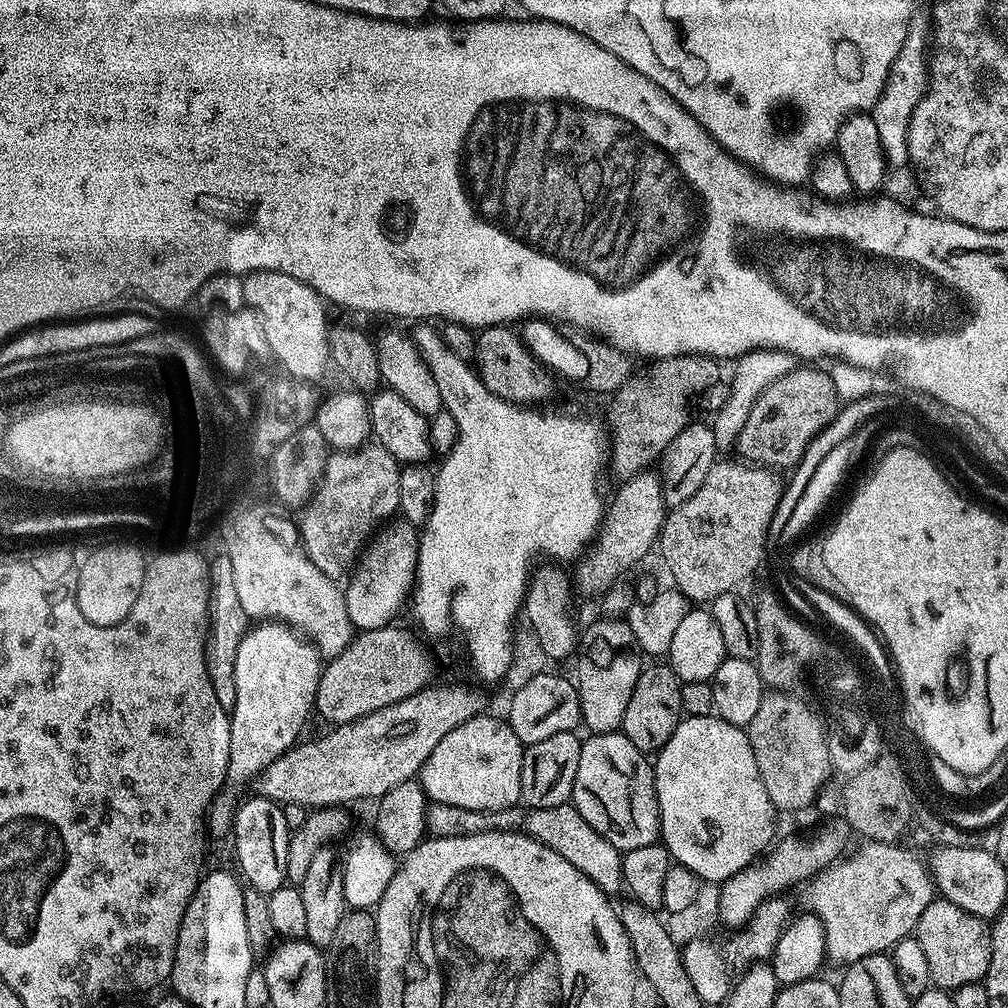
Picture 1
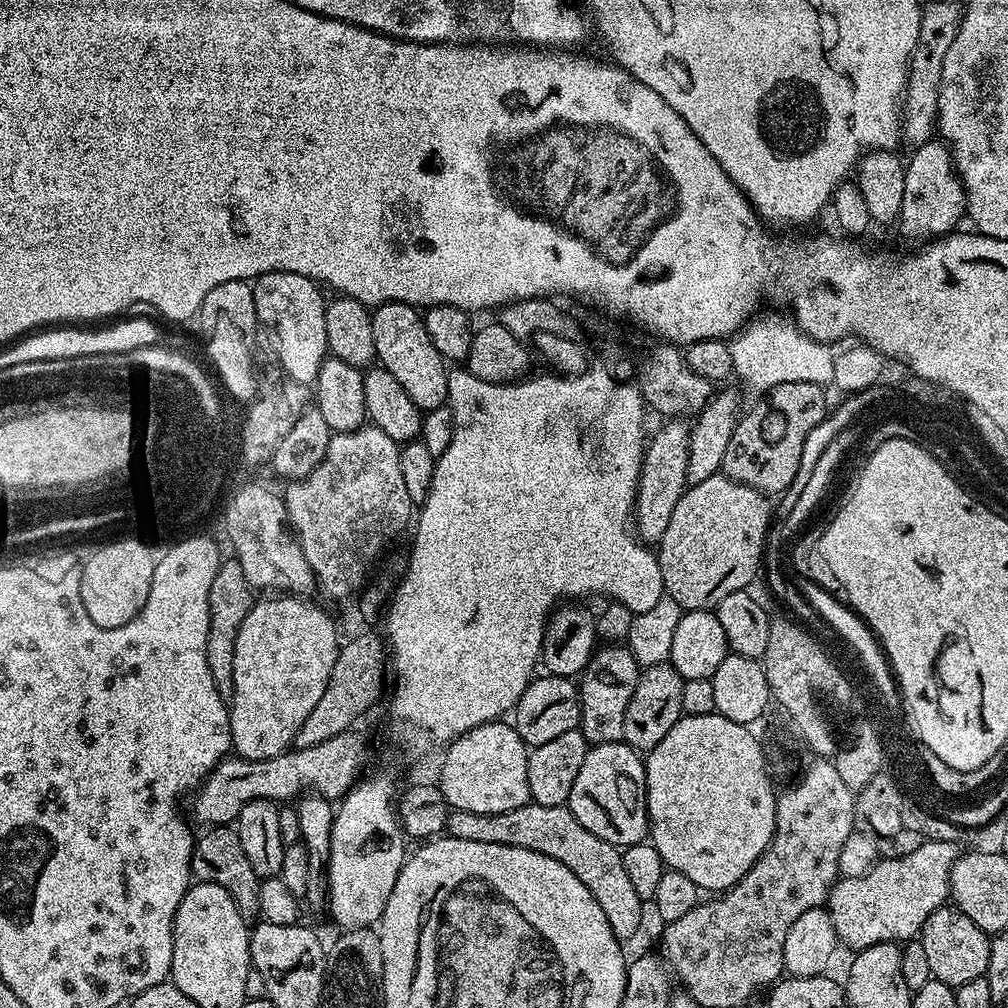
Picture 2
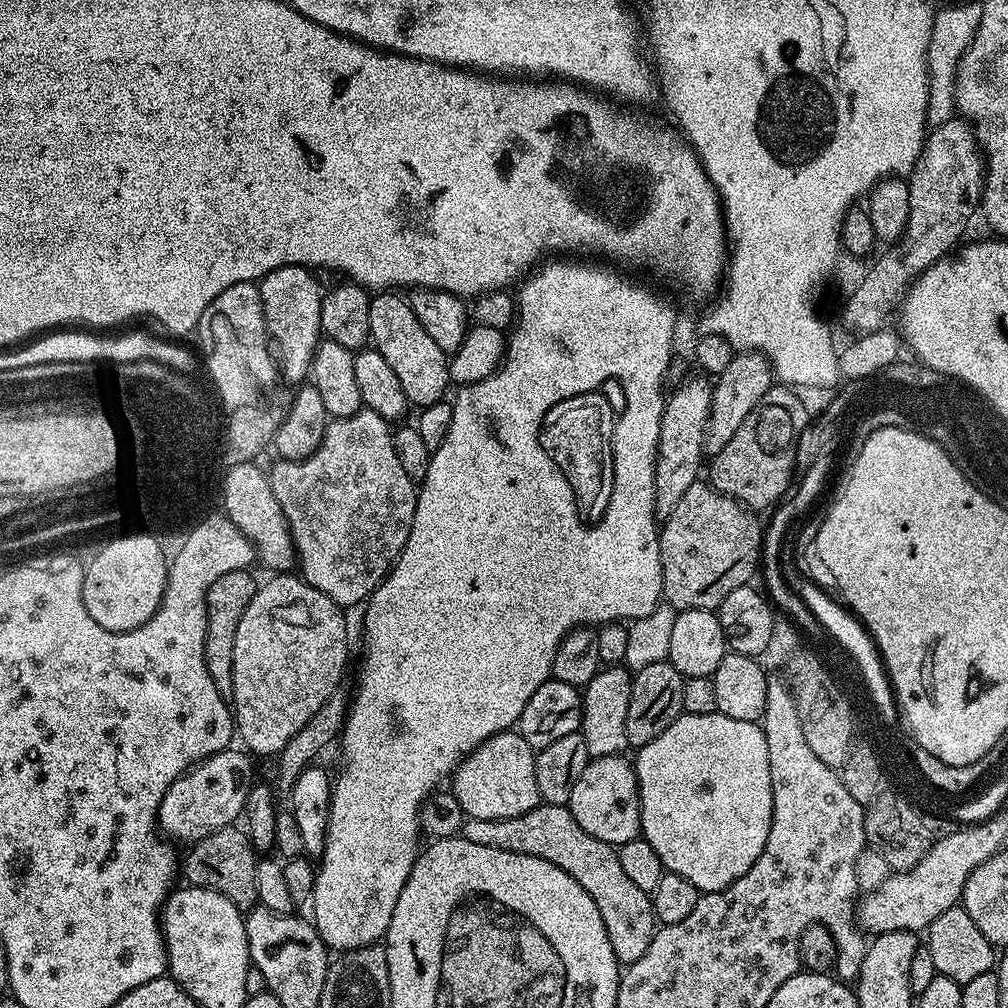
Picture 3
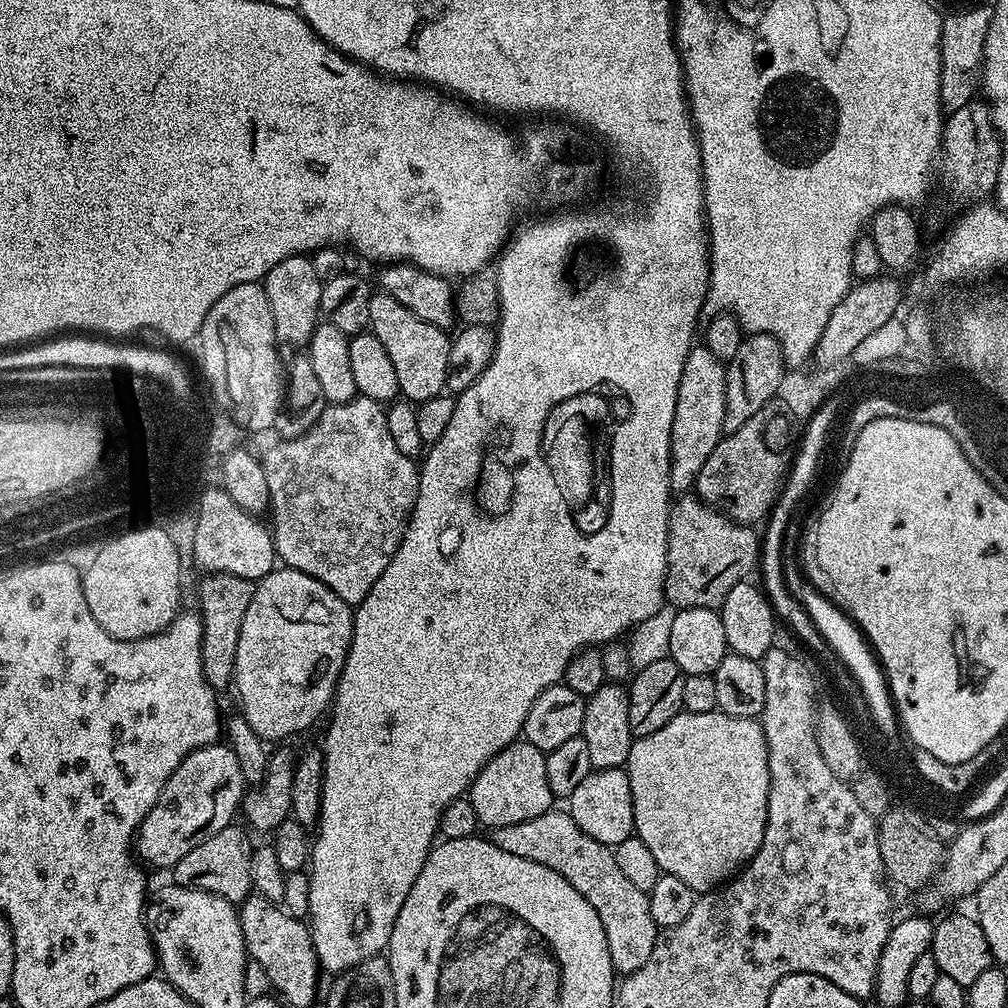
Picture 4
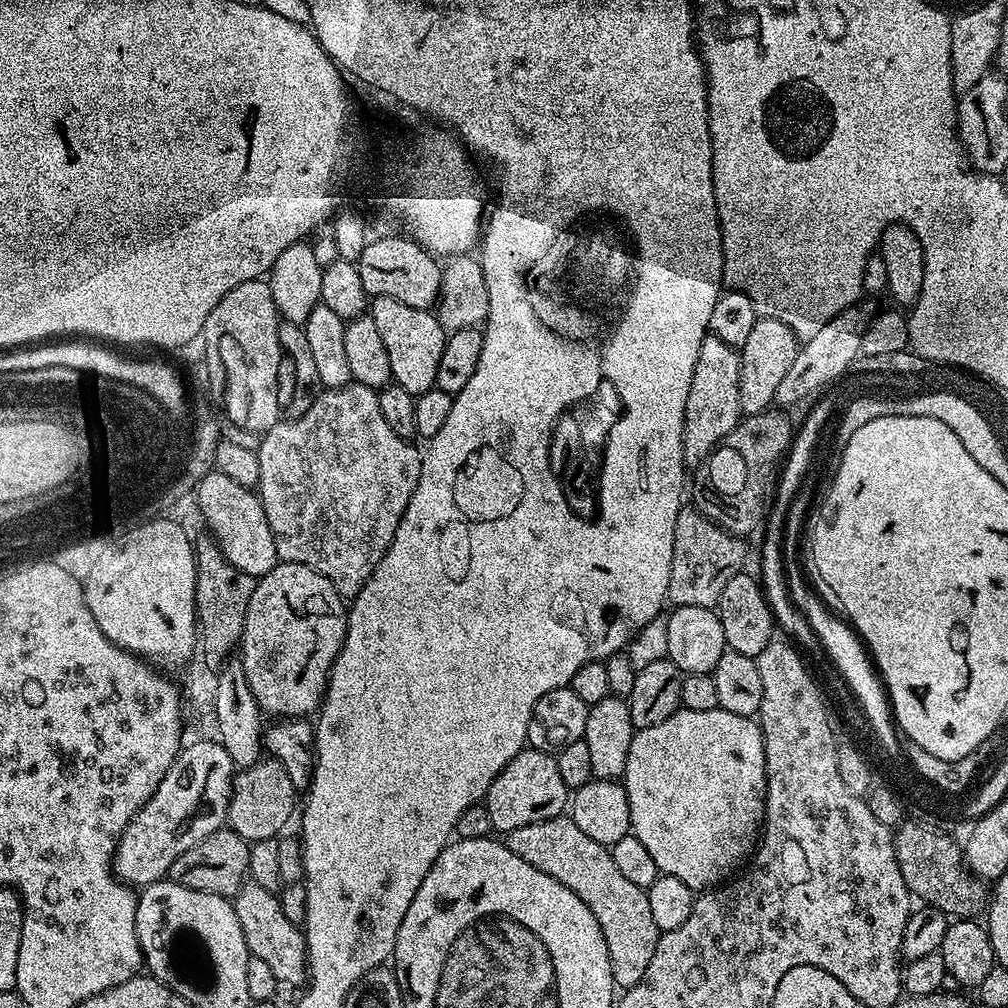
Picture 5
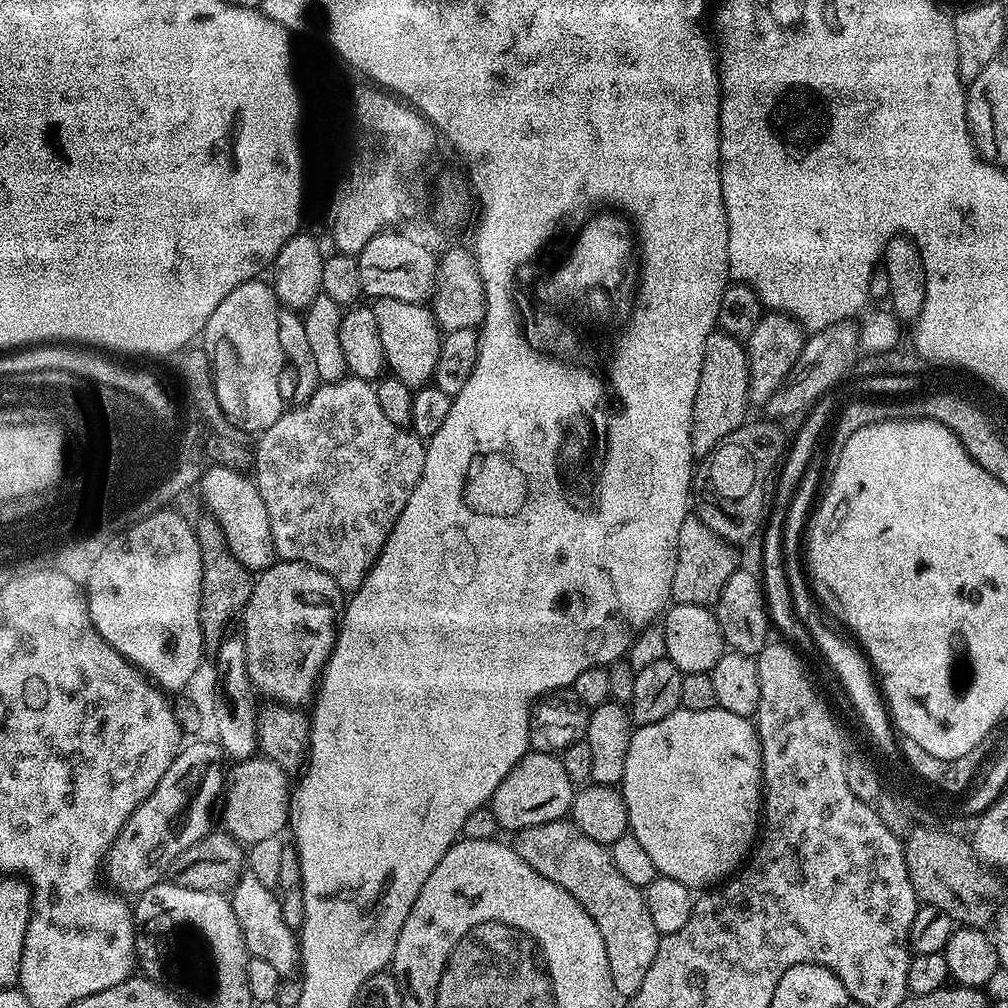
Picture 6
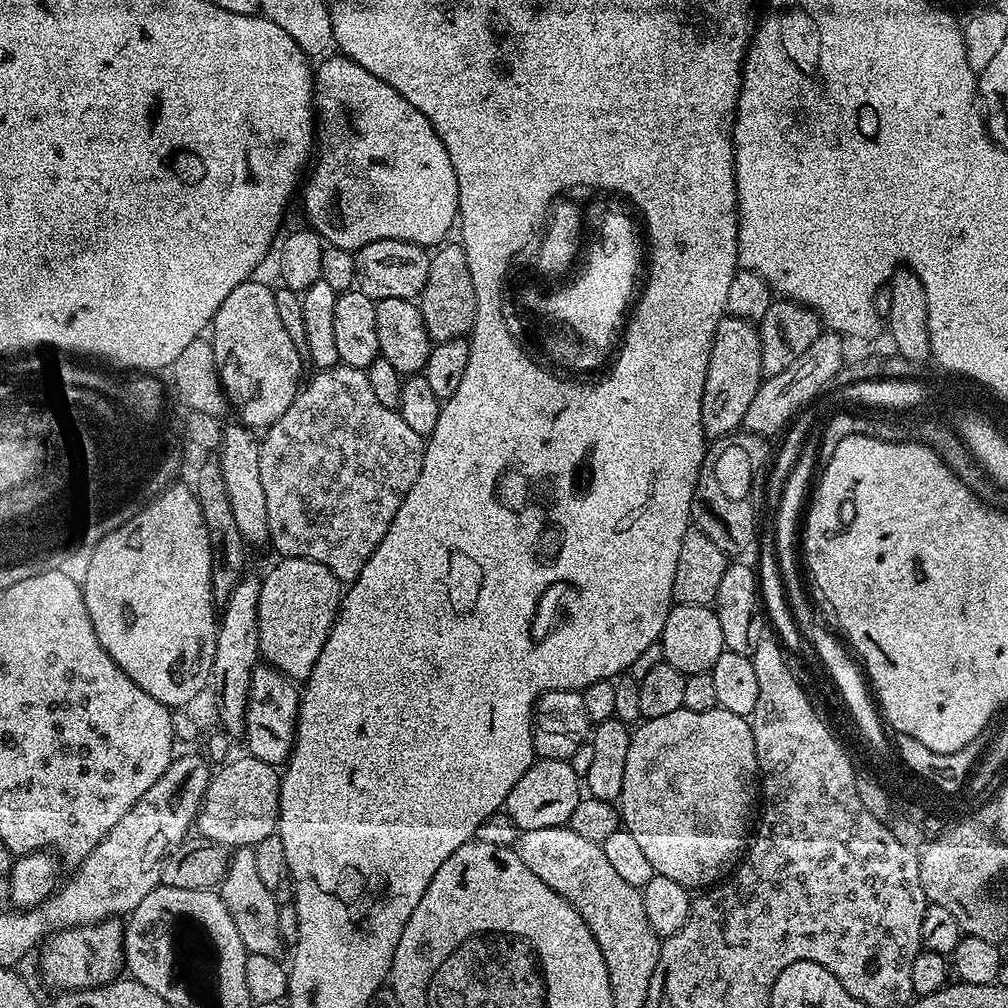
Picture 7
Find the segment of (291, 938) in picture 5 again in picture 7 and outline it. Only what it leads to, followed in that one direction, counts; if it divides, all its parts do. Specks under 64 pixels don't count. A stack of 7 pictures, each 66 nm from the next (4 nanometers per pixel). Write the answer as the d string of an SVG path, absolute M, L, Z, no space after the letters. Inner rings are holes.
M237 848L231 853L224 881L218 885L218 895L224 901L234 926L238 929L238 938L247 952L279 957L282 941L278 934L278 910L273 889L262 883L261 876L254 866L252 848Z

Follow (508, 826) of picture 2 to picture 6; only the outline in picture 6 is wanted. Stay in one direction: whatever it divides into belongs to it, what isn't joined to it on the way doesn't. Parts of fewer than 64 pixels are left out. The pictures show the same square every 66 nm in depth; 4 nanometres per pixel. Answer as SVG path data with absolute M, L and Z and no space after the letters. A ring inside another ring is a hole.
M565 818L546 822L542 826L530 826L515 833L514 847L516 853L542 878L550 878L566 894L574 897L590 914L602 942L606 946L606 958L610 962L610 978L616 987L617 997L627 998L638 994L646 974L650 971L650 962L658 954L658 942L662 933L650 922L650 910L646 910L646 898L643 891L626 882L614 866L611 851L605 845L586 838L577 824Z

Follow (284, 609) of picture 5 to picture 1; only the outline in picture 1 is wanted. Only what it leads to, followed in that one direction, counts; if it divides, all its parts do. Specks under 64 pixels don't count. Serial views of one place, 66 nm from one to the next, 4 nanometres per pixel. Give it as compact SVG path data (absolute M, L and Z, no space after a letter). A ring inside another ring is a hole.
M256 622L249 627L234 662L229 781L255 779L270 762L274 762L274 758L301 739L300 731L316 706L321 667L319 648L291 624Z

